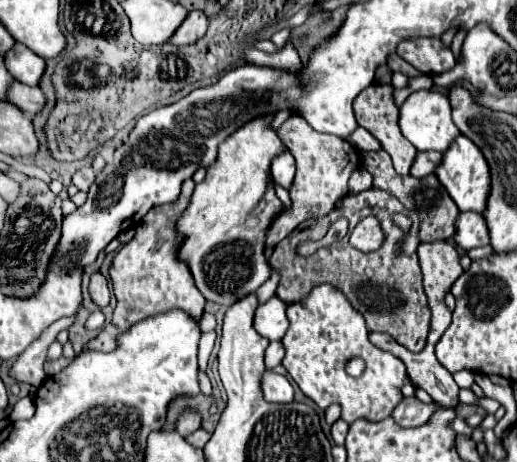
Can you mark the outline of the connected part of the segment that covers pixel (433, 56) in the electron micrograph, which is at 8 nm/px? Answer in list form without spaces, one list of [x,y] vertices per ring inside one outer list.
[[[409,39],[399,45],[397,55],[407,59],[415,69],[425,75],[449,71],[455,65],[451,49],[441,45],[441,39]]]

